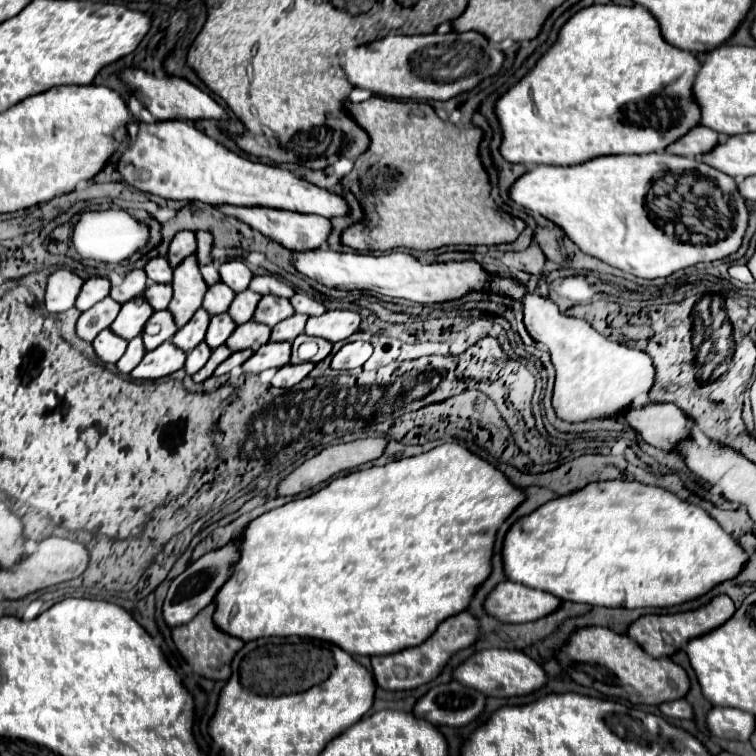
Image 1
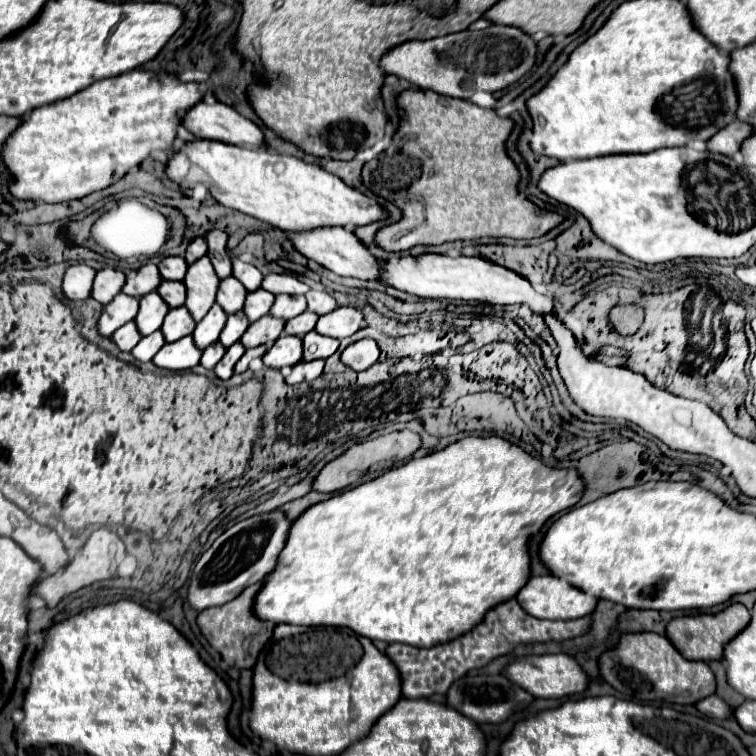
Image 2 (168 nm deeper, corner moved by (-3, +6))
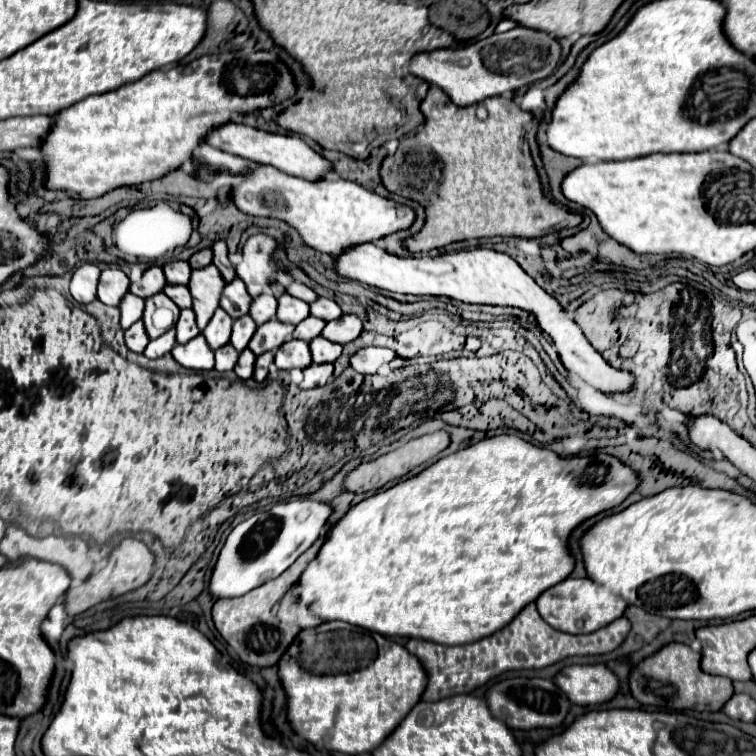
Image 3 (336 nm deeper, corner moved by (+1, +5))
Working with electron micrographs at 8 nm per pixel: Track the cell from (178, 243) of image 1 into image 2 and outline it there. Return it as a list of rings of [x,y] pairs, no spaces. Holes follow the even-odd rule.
[[[194,238],[190,244],[188,244],[188,248],[186,248],[186,254],[184,254],[184,260],[188,262],[188,264],[192,264],[192,262],[196,262],[200,256],[204,256],[208,252],[208,246],[206,246],[206,240],[204,238]]]

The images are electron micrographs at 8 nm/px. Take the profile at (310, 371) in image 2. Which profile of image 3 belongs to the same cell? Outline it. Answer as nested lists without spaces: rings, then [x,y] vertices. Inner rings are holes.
[[[310,365],[308,369],[304,369],[304,381],[300,383],[302,389],[314,389],[314,387],[322,387],[326,383],[330,383],[334,379],[334,365]]]

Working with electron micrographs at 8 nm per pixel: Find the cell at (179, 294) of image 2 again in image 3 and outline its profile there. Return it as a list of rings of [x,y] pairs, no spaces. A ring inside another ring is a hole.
[[[166,285],[164,293],[180,307],[180,309],[188,309],[192,307],[192,295],[188,291],[188,287],[184,285]]]

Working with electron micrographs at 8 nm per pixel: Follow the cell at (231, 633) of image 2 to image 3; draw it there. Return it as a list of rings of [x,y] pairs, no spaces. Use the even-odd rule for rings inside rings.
[[[316,541],[312,549],[308,549],[294,565],[290,565],[280,577],[266,581],[264,585],[252,589],[250,593],[242,597],[230,597],[230,599],[218,599],[212,609],[212,619],[220,635],[226,639],[226,643],[238,653],[238,657],[248,665],[258,667],[272,667],[280,661],[280,657],[286,653],[286,649],[292,645],[294,637],[302,629],[318,627],[324,623],[316,613],[302,611],[300,609],[300,575],[306,569],[306,565],[318,555],[322,547],[322,541]]]

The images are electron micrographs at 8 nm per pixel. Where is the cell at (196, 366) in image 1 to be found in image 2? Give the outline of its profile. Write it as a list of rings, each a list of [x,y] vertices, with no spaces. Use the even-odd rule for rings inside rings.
[[[216,342],[216,344],[210,344],[208,348],[204,348],[204,350],[202,350],[200,366],[204,366],[204,368],[212,370],[212,368],[216,366],[216,362],[218,362],[218,360],[224,356],[224,352],[226,352],[226,348],[224,348],[220,342]]]

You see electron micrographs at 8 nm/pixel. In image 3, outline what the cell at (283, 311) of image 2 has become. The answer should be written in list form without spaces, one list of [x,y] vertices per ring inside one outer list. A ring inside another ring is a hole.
[[[288,293],[278,299],[278,315],[276,317],[282,323],[296,325],[296,323],[304,321],[308,315],[310,315],[310,305],[308,303],[300,301],[300,299],[296,299],[296,297],[288,295]]]

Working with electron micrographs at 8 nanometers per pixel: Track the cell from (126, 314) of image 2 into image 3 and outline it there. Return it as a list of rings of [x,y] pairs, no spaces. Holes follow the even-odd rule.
[[[128,293],[124,297],[124,301],[120,303],[120,313],[122,313],[122,329],[128,329],[130,325],[134,325],[136,321],[142,319],[142,313],[144,313],[144,299],[142,297],[136,297],[132,293]]]

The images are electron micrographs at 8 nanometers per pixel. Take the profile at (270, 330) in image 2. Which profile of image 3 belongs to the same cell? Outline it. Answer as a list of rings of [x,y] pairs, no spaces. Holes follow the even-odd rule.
[[[272,319],[258,327],[256,337],[252,337],[248,349],[256,355],[262,355],[266,351],[276,351],[286,339],[292,337],[292,331],[294,331],[294,325],[286,325],[278,319]]]

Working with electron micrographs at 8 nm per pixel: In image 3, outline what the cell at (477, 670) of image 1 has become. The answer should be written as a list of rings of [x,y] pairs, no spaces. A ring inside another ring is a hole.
[[[572,665],[554,681],[576,705],[602,705],[620,691],[620,679],[606,665]]]

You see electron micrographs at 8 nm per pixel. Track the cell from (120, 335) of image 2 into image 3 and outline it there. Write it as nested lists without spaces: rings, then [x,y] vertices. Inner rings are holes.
[[[142,321],[134,323],[134,325],[124,333],[124,339],[126,339],[128,349],[132,349],[134,353],[144,353],[146,345],[148,345],[148,341],[150,341],[150,337],[148,337]]]

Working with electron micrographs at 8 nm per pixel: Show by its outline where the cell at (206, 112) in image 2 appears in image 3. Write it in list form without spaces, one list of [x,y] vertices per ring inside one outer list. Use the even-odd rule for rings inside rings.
[[[232,123],[232,125],[224,125],[224,129],[216,129],[216,133],[208,137],[208,145],[218,147],[226,153],[244,157],[244,159],[252,159],[260,165],[272,165],[280,169],[282,173],[288,173],[292,177],[300,177],[306,181],[320,181],[334,171],[334,165],[328,159],[324,159],[320,153],[316,153],[298,135],[276,135],[276,133],[266,133],[266,131],[248,127],[248,125]]]

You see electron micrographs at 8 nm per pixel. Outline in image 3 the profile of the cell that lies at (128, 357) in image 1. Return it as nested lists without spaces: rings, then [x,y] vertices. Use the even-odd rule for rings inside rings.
[[[172,327],[172,329],[170,329],[168,333],[164,333],[162,337],[152,339],[152,341],[148,343],[148,349],[144,351],[144,355],[150,357],[150,359],[158,359],[158,357],[170,353],[170,351],[174,349],[174,345],[176,345],[176,329]]]

